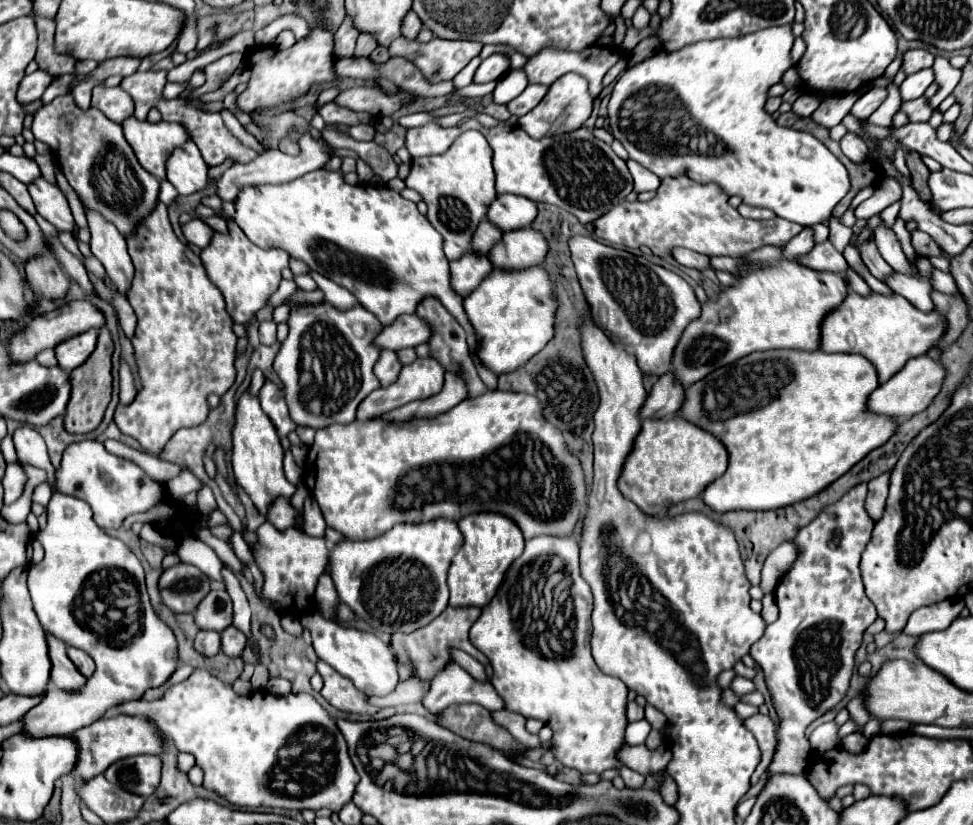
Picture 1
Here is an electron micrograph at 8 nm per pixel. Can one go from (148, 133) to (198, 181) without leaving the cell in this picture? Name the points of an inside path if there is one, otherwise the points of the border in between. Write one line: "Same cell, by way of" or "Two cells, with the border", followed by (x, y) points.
Two cells, with the border (166, 179), (165, 164), (167, 158), (169, 158), (171, 152), (173, 152), (175, 148), (178, 148), (179, 146), (186, 144), (186, 141), (190, 139)

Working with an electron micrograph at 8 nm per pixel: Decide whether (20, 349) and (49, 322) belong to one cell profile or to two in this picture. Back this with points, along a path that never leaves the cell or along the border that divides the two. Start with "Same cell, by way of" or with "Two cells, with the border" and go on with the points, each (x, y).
Same cell, by way of (26, 349)

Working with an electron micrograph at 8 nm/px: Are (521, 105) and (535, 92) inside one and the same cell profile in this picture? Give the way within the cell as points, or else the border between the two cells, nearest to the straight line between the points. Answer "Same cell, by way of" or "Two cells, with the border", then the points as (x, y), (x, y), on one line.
Same cell, by way of (526, 96)

